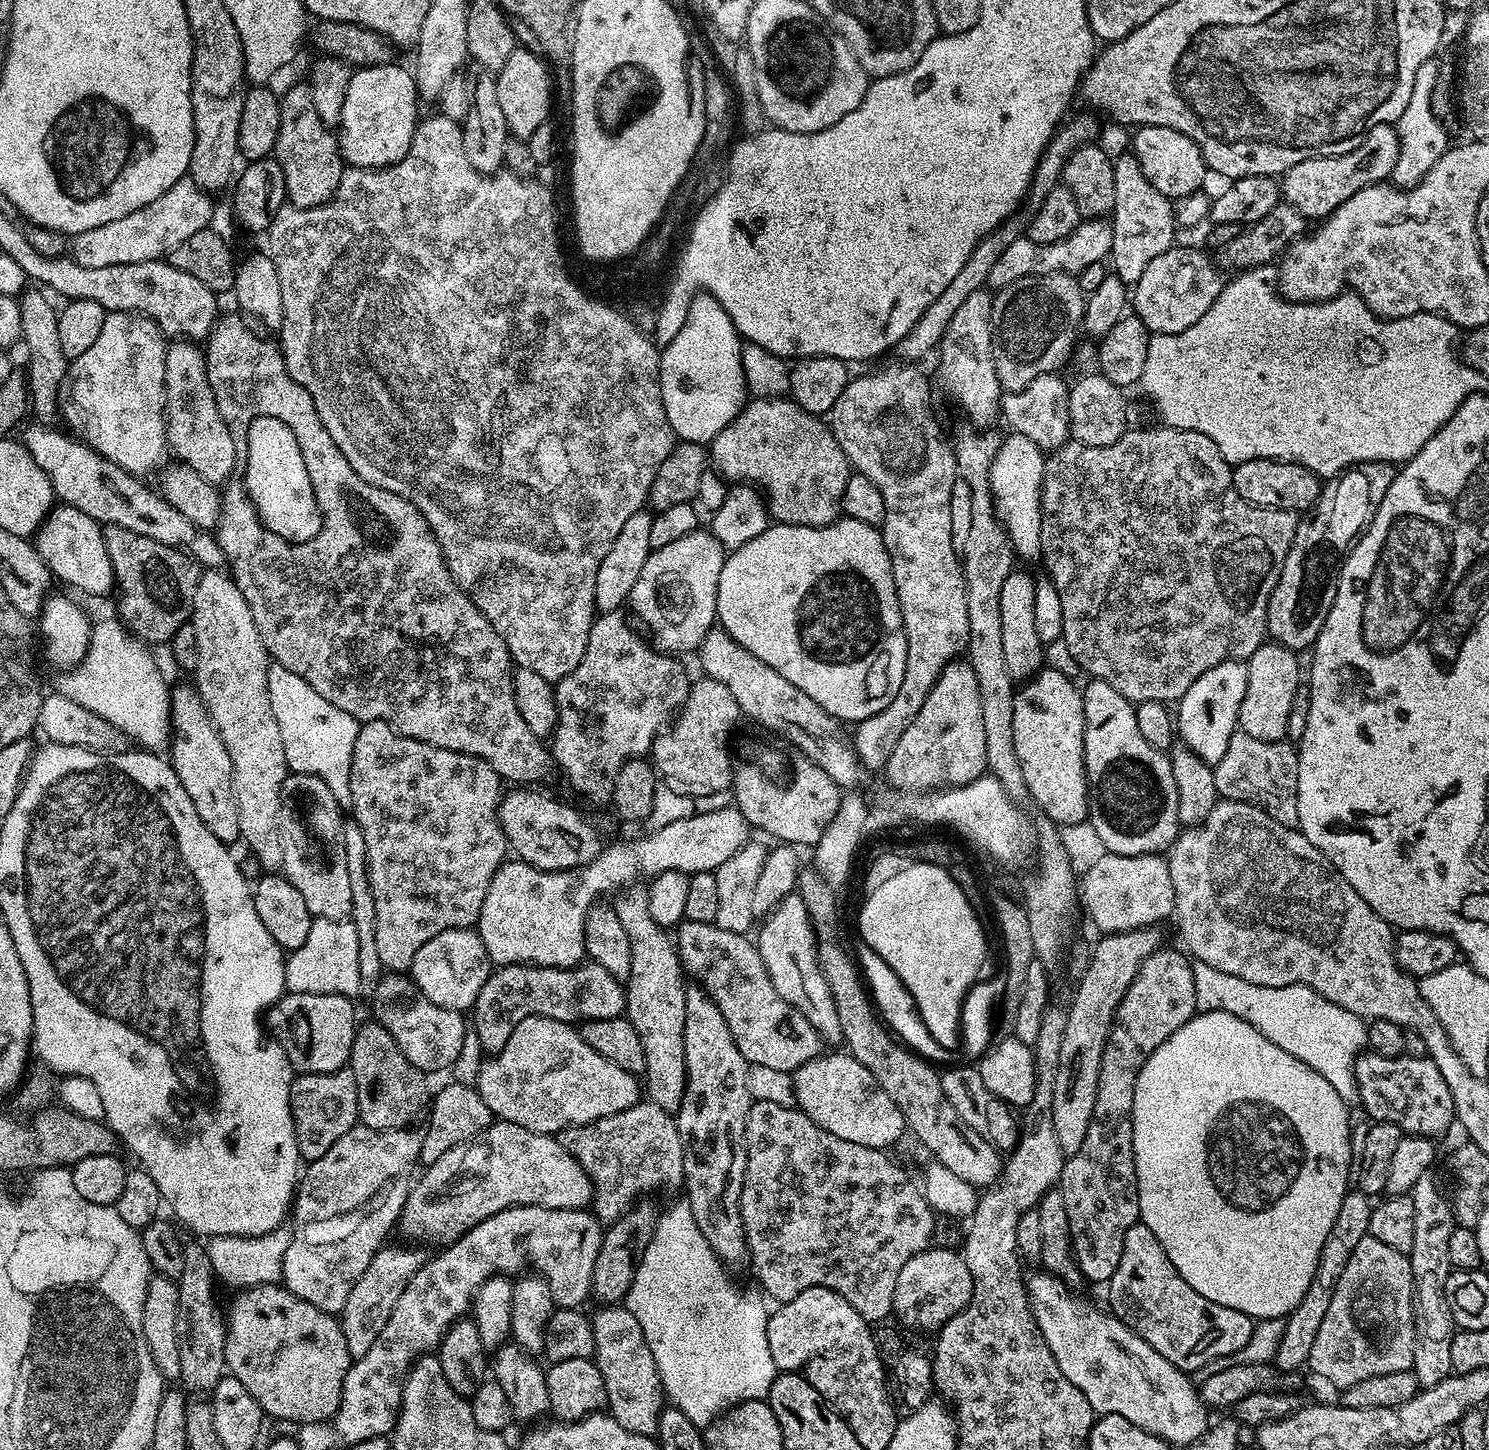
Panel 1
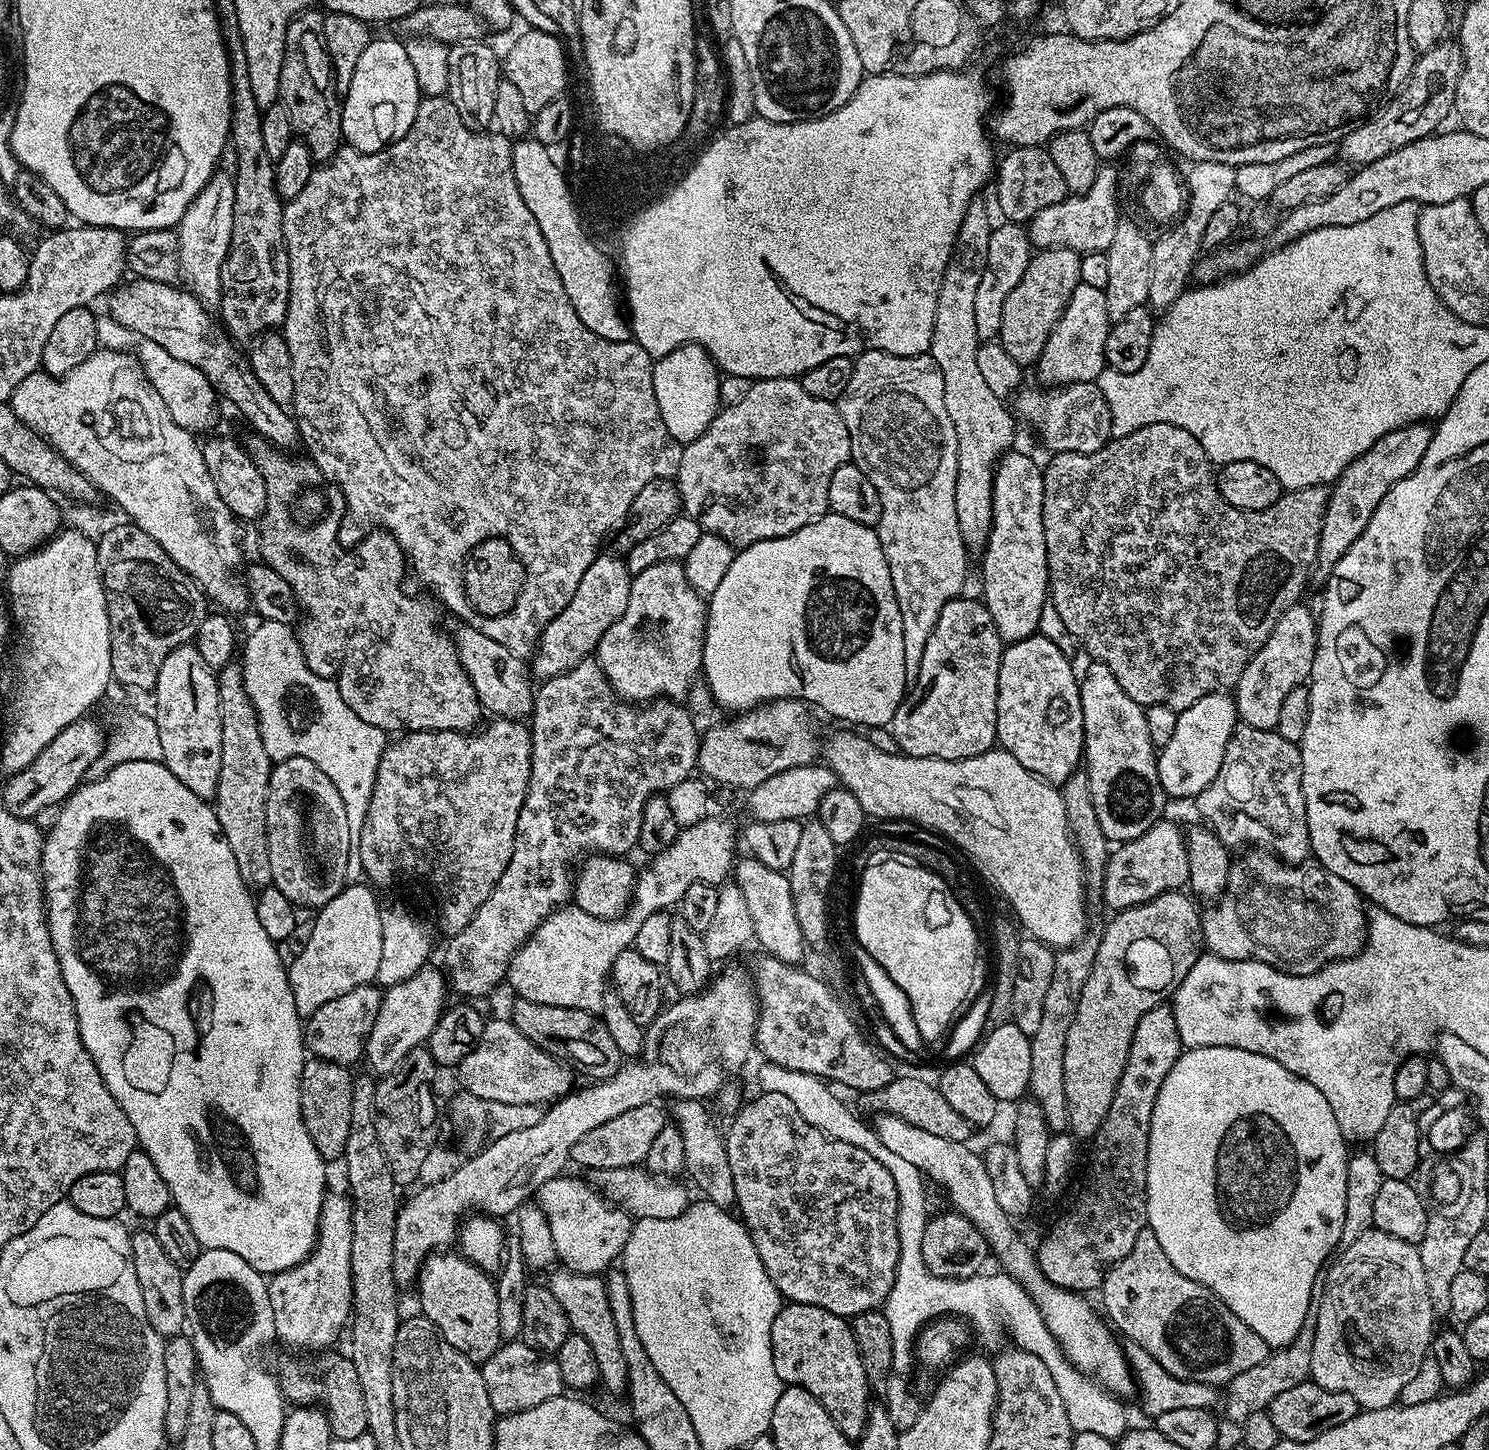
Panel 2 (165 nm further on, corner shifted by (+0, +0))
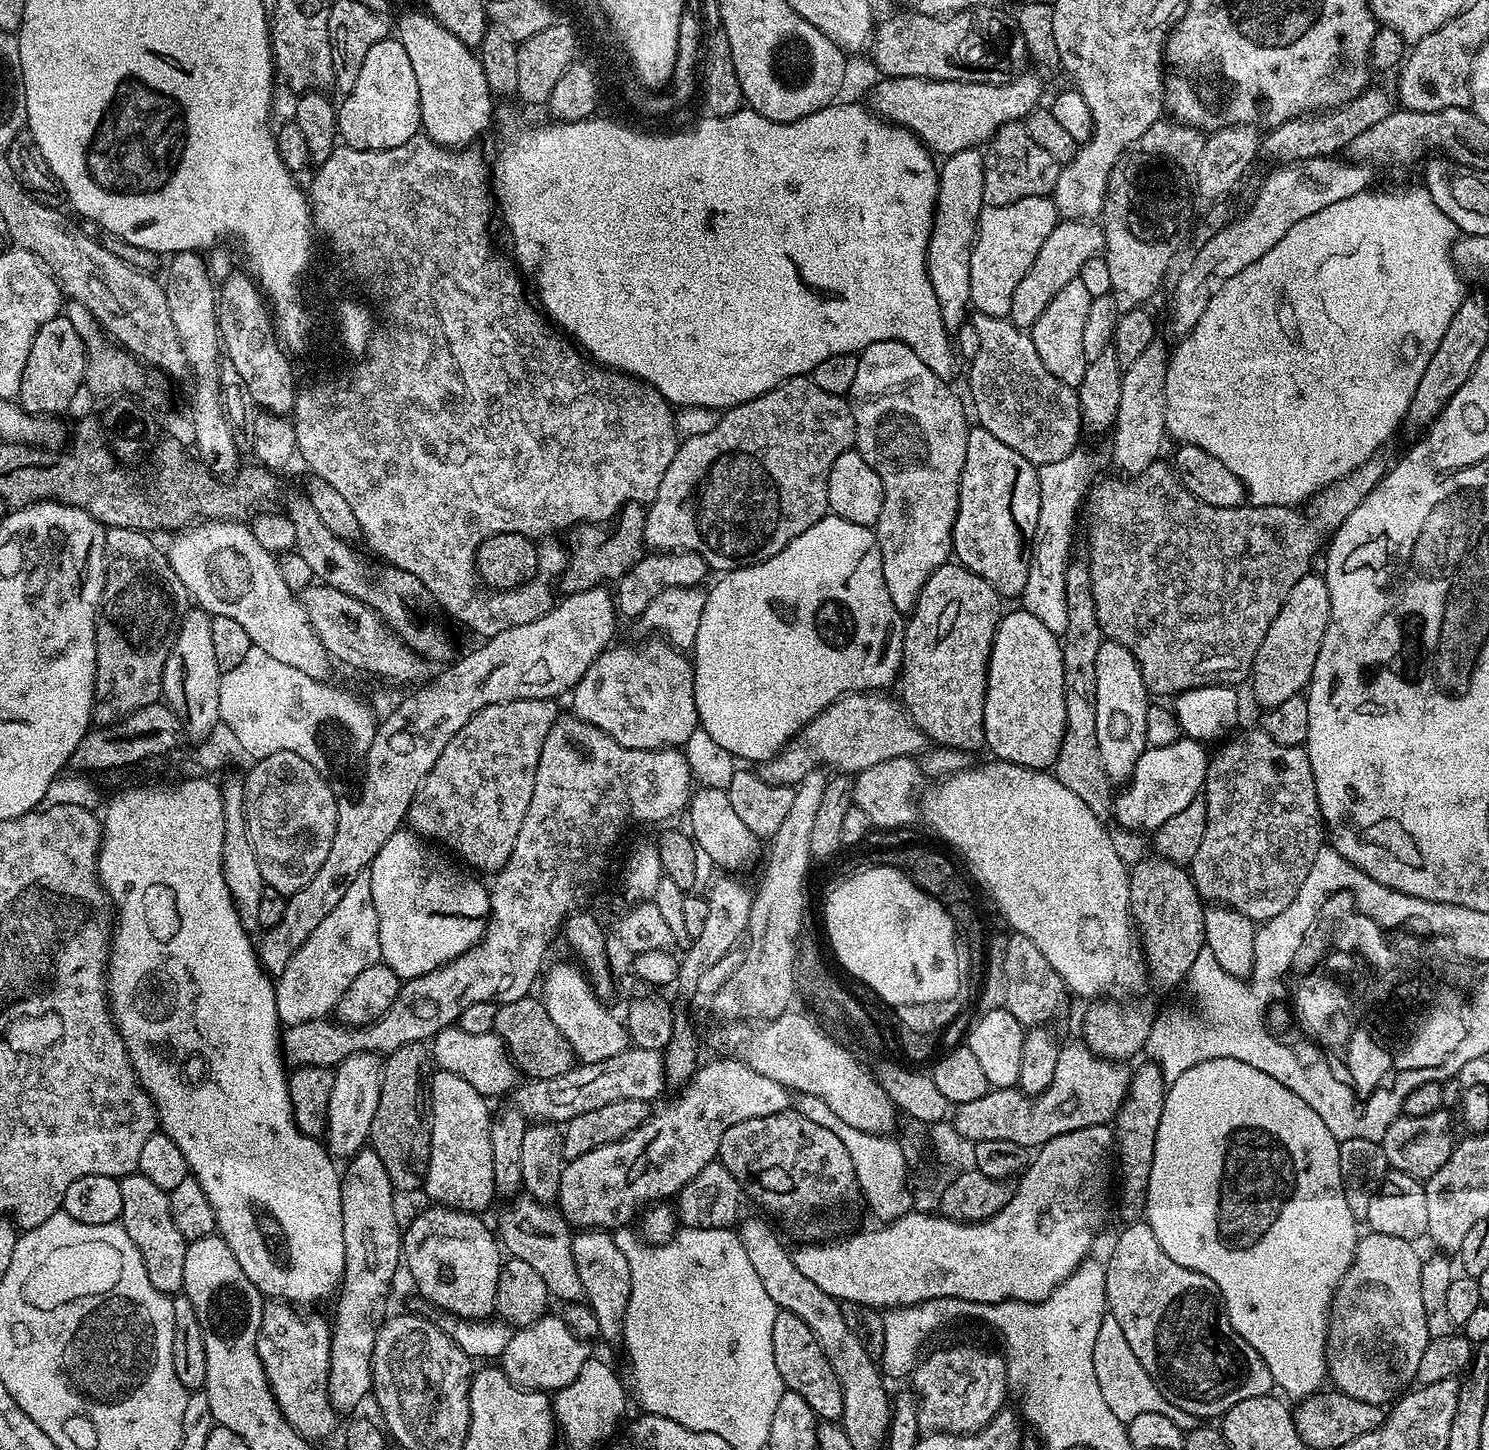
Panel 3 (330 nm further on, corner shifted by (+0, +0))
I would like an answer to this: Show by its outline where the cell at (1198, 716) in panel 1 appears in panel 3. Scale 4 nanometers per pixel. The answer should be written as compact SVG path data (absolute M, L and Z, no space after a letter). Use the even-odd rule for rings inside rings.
M1182 738L1165 748L1145 747L1126 786L1115 793L1111 815L1132 832L1155 833L1162 822L1174 818L1201 795L1210 752L1201 741Z

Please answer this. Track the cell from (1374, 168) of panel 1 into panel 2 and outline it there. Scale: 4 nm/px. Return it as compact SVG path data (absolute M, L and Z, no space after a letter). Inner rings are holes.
M1441 42L1430 50L1419 53L1408 83L1383 107L1373 111L1363 123L1353 127L1352 132L1339 141L1339 159L1348 166L1373 164L1378 162L1378 158L1386 158L1386 154L1394 154L1394 150L1402 150L1402 146L1433 135L1441 127L1439 124L1447 116L1453 115L1463 69L1464 55L1459 43Z

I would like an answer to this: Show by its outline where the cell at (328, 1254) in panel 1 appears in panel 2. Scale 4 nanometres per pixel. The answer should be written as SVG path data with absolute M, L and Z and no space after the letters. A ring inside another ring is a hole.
M329 1171L326 1176L326 1188L322 1198L322 1210L320 1211L320 1225L316 1228L316 1242L312 1251L297 1261L292 1267L275 1273L268 1280L268 1293L270 1294L270 1306L274 1310L274 1326L276 1336L284 1344L292 1348L308 1348L304 1350L324 1350L336 1340L340 1331L345 1331L350 1317L353 1315L353 1290L351 1272L351 1236L353 1202L349 1195L348 1182L345 1173Z

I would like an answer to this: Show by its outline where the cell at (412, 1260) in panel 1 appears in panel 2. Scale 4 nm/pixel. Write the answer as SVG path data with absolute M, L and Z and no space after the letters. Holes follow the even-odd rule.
M640 1062L621 1063L620 1068L608 1079L596 1080L589 1088L577 1087L561 1100L547 1105L541 1120L535 1126L526 1126L526 1130L514 1130L514 1134L505 1134L503 1138L490 1141L476 1156L469 1156L460 1162L464 1164L458 1165L445 1180L418 1189L408 1201L404 1200L399 1205L396 1213L392 1268L396 1284L403 1286L411 1280L413 1283L419 1277L420 1270L430 1254L437 1250L447 1249L451 1245L448 1243L451 1240L453 1243L457 1239L462 1221L473 1210L495 1218L508 1215L511 1217L529 1199L528 1191L531 1188L532 1191L539 1189L540 1185L545 1184L550 1178L561 1175L567 1169L564 1167L569 1167L572 1147L578 1138L582 1138L582 1134L594 1130L597 1126L602 1126L602 1122L610 1122L610 1118L616 1118L618 1114L624 1114L626 1110L653 1103L660 1098L660 1088L668 1088L668 1084L672 1084L672 1080L668 1080L668 1076L660 1072L660 1068L656 1068L656 1072L648 1072L648 1068L643 1068Z

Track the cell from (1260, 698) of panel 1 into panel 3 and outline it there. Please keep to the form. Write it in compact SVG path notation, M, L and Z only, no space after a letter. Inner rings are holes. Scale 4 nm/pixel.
M1309 574L1294 584L1294 590L1286 598L1282 610L1278 610L1278 618L1270 622L1270 630L1266 630L1266 638L1262 638L1262 646L1258 646L1258 654L1252 663L1250 685L1252 696L1267 710L1278 706L1278 702L1286 702L1286 698L1301 695L1312 681L1314 662L1318 662L1318 650L1322 646L1322 638L1326 634L1326 626L1330 622L1330 590L1326 586L1323 575Z

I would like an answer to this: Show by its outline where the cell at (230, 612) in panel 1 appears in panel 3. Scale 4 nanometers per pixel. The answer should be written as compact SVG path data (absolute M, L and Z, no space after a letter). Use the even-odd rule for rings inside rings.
M223 781L220 784L220 797L222 798L222 814L224 815L224 837L222 838L222 874L226 878L226 886L236 904L236 913L242 926L252 934L260 928L258 922L258 898L262 898L265 882L262 870L258 870L258 858L254 858L254 848L250 846L250 836L246 826L244 813L244 781Z

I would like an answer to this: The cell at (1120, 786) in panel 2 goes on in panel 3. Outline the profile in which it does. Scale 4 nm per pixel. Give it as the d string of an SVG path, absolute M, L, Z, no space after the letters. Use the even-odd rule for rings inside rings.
M1107 638L1101 639L1095 660L1096 681L1098 681L1098 702L1096 703L1098 751L1102 754L1102 766L1106 770L1109 781L1126 782L1132 777L1134 766L1146 747L1144 735L1150 693L1144 684L1142 670L1134 654L1130 654L1126 646Z

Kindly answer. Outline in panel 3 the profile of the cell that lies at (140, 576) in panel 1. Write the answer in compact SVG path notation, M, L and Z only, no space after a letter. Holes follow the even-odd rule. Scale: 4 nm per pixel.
M112 526L104 533L104 594L102 597L102 616L103 619L96 626L96 699L92 702L92 719L97 725L111 726L120 723L132 712L142 710L146 706L157 703L161 699L164 687L162 686L162 674L166 666L166 658L172 649L174 633L178 627L178 612L176 607L183 600L186 600L186 593L178 574L168 565L167 555L159 548L148 536L147 531L140 528L125 528L123 526Z

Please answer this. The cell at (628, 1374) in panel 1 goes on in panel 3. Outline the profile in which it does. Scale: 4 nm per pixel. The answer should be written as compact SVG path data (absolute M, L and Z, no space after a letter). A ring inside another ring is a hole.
M527 1194L509 1204L512 1205L501 1214L498 1227L498 1239L503 1251L513 1260L527 1262L541 1276L542 1282L546 1282L549 1297L556 1299L557 1296L560 1302L584 1300L582 1278L578 1278L578 1266L574 1266L573 1233L558 1215L557 1209L540 1204Z

